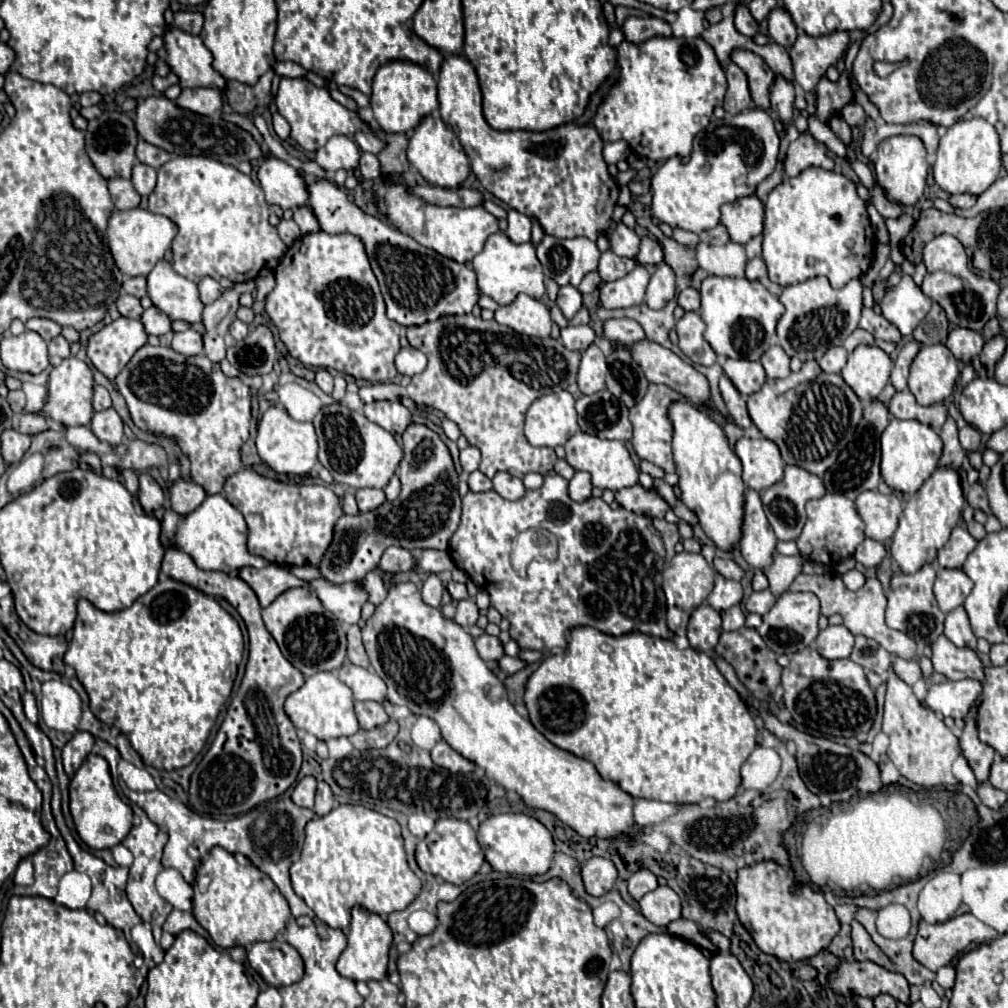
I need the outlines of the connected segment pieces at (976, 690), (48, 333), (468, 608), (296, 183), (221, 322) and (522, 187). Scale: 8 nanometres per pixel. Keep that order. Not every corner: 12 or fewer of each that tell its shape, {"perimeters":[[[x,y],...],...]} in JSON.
{"perimeters":[[[972,678],[932,684],[924,704],[936,714],[964,718],[980,698]],[[30,318],[26,328],[46,342],[60,334],[60,324],[48,318]],[[460,600],[454,620],[468,630],[478,620],[474,600]],[[266,158],[258,182],[272,206],[308,202],[306,180],[278,158]],[[240,288],[204,306],[204,354],[224,360],[224,336],[236,318]],[[448,56],[440,116],[482,186],[556,238],[596,240],[618,184],[594,128],[500,132]]]}

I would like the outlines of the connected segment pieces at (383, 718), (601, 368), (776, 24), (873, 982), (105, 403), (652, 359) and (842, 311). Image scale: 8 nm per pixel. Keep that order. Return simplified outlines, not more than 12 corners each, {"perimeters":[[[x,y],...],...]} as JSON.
{"perimeters":[[[356,702],[364,730],[388,722],[380,702]],[[596,344],[584,354],[578,370],[582,394],[604,388],[606,358]],[[786,8],[768,14],[768,36],[792,46],[796,26]],[[842,962],[828,974],[840,996],[890,994],[910,1004],[904,976],[874,962]],[[94,384],[92,408],[106,410],[112,406],[110,392]],[[650,340],[626,348],[650,382],[694,404],[710,398],[706,376]],[[862,284],[786,286],[778,344],[820,360],[858,326]]]}

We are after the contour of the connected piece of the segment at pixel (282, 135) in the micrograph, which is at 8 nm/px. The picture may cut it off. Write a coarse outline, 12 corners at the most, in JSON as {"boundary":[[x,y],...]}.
{"boundary":[[280,114],[272,115],[273,129],[280,139],[289,137],[290,125]]}

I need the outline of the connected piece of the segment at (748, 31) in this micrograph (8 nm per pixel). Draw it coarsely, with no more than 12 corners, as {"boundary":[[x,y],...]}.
{"boundary":[[736,4],[734,26],[744,36],[758,32],[748,6]]}

